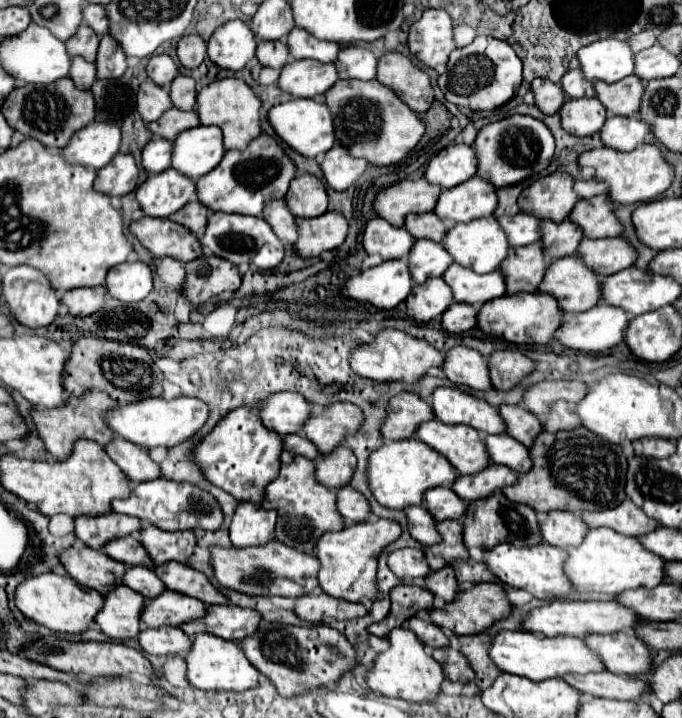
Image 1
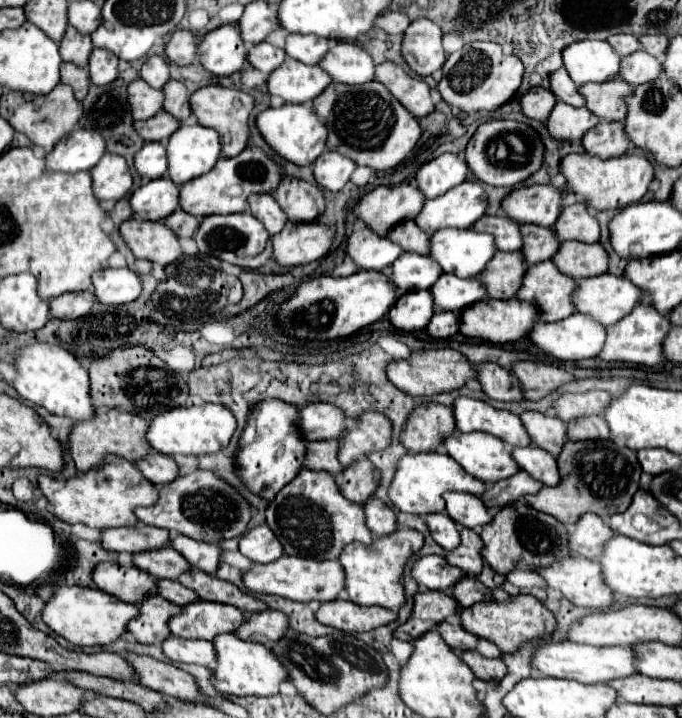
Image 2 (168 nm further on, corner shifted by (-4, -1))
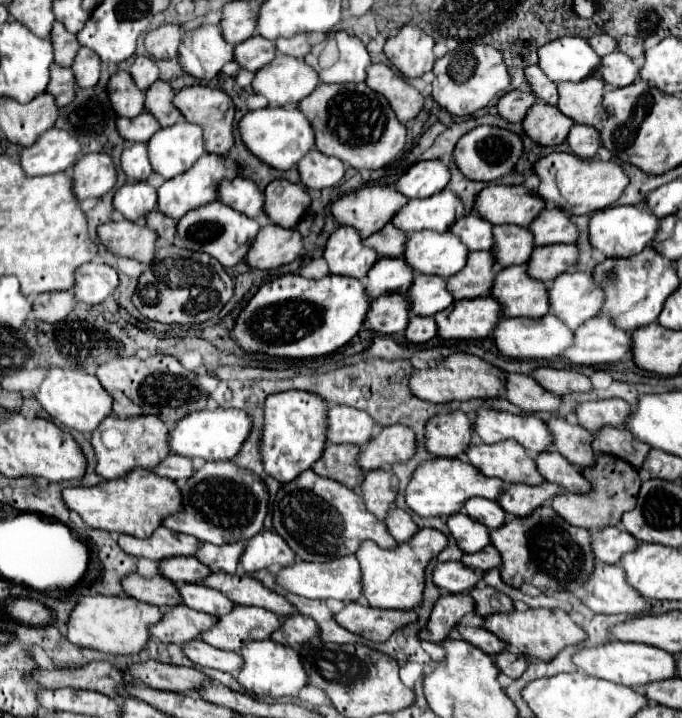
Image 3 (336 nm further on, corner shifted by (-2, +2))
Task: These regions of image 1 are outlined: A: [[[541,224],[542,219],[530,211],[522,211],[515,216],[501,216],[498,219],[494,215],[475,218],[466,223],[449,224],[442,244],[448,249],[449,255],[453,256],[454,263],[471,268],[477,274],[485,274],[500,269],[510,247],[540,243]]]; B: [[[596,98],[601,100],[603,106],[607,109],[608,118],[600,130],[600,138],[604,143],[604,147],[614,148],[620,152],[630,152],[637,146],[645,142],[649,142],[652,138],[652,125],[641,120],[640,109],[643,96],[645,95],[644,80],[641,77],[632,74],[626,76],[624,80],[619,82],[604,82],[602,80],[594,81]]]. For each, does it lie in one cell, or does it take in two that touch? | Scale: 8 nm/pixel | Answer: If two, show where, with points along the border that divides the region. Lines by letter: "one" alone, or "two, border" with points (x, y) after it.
A: two, border (498, 219), (505, 233), (510, 246)
B: two, border (638, 115), (611, 114), (609, 116)

